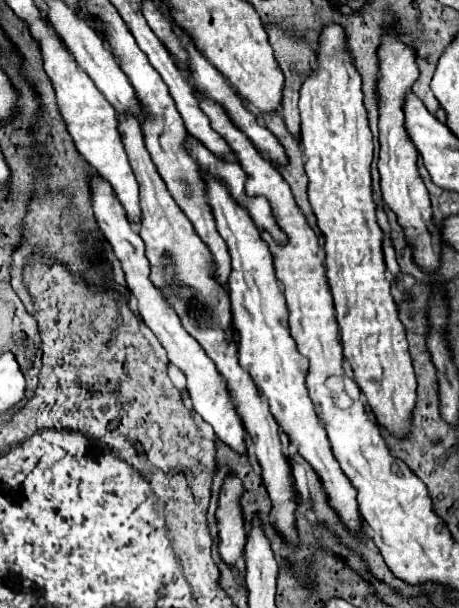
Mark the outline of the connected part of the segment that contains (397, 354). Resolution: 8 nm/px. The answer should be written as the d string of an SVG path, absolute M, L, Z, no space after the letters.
M324 24L318 36L316 68L310 70L300 88L300 116L302 116L302 148L304 166L308 174L308 196L318 218L318 228L324 234L326 270L334 296L336 320L342 334L344 358L350 362L354 380L360 386L366 406L376 416L378 424L386 426L394 436L406 436L408 418L416 404L416 378L408 352L404 326L398 320L398 308L392 298L392 284L386 280L386 266L382 256L382 230L376 222L376 204L372 200L370 164L372 164L372 132L368 128L368 114L364 108L362 76L354 66L348 50L348 38L340 24Z

